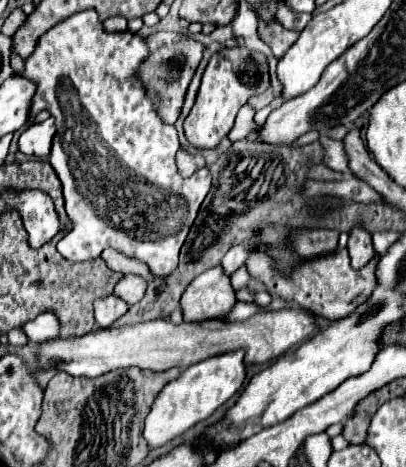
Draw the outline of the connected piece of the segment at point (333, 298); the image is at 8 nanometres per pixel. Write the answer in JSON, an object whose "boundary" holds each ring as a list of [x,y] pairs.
{"boundary":[[[338,248],[332,254],[304,260],[302,264],[298,264],[292,270],[292,274],[280,276],[280,270],[278,270],[276,260],[272,256],[268,256],[264,250],[250,250],[250,258],[246,260],[246,268],[254,280],[262,282],[268,288],[270,294],[282,296],[290,302],[296,302],[298,306],[308,308],[326,320],[340,320],[340,318],[350,316],[376,290],[376,286],[378,286],[378,280],[376,280],[378,260],[380,258],[374,258],[366,266],[362,266],[360,270],[354,270],[350,266],[348,250]]]}

